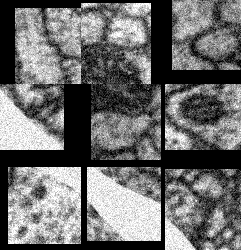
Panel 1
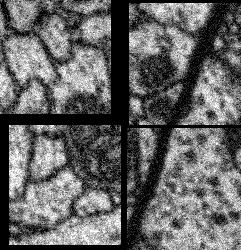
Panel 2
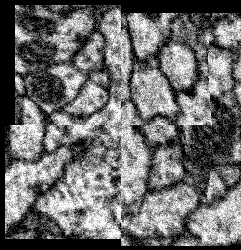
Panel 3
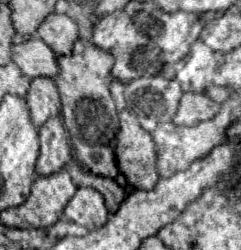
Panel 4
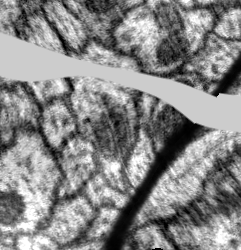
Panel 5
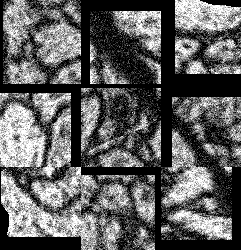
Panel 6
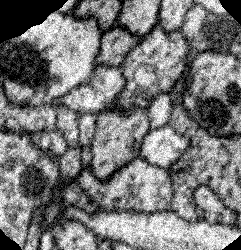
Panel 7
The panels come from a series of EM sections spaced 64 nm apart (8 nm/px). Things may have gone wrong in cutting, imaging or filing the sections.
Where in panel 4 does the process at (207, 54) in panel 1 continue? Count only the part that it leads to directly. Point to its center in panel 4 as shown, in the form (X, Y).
(59, 31)

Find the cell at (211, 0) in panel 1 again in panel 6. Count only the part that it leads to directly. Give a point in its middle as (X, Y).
(64, 45)

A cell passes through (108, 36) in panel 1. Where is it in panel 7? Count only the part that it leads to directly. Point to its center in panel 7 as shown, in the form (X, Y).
(116, 44)

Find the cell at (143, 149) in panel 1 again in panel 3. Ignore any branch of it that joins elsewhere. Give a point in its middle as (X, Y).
(93, 98)

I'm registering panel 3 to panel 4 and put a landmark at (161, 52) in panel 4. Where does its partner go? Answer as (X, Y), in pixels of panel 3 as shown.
(57, 45)

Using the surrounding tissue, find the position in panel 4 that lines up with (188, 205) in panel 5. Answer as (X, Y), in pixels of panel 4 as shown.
(195, 205)

